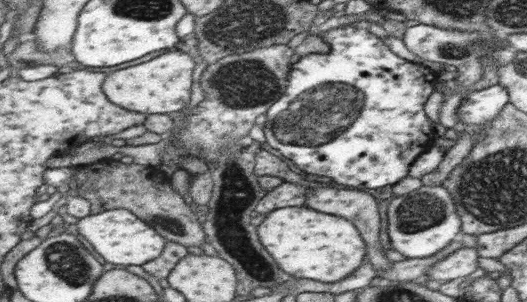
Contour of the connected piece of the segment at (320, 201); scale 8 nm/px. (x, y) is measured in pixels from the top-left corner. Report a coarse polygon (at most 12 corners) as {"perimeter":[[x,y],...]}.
{"perimeter":[[315,188],[303,206],[345,216],[361,228],[368,266],[390,268],[379,245],[381,220],[367,192]]}

